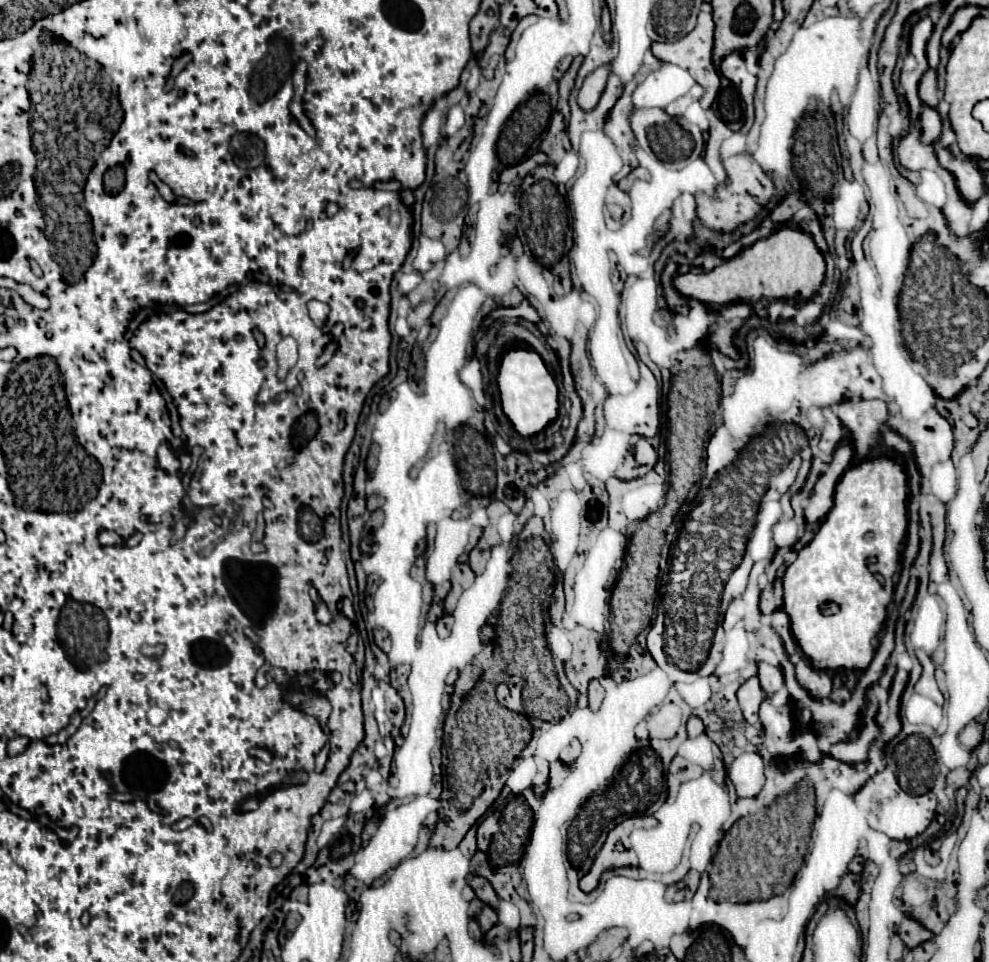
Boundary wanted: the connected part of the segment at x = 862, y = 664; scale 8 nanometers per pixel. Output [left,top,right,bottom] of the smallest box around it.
[783,455,907,673]

